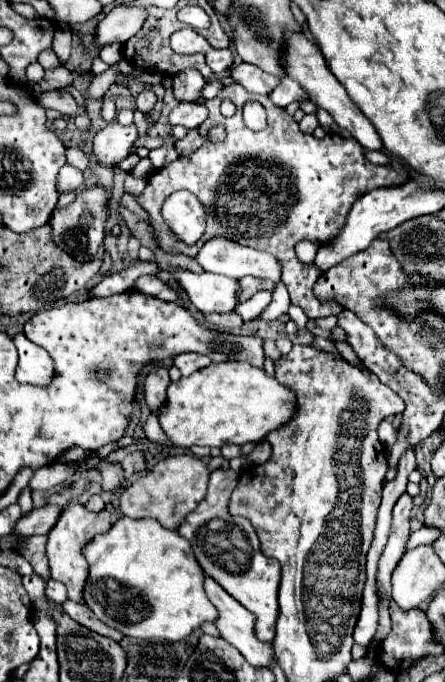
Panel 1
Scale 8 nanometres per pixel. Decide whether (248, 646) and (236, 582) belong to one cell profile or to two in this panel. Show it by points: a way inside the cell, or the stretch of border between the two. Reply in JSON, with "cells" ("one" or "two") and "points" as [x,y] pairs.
{"cells":"two","points":[[205,576],[212,577],[226,593],[229,593],[238,603],[241,603],[256,616],[255,632],[260,641],[272,642]]}

